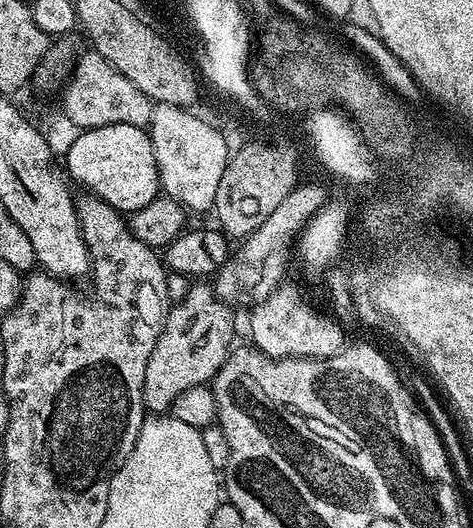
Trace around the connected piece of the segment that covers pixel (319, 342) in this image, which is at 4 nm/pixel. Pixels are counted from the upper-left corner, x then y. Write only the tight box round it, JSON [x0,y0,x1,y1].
[250,283,346,358]

